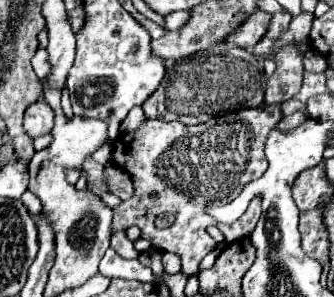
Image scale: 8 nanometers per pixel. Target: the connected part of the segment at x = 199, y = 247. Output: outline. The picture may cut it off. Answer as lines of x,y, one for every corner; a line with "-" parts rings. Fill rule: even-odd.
262,104
260,108
242,108
228,116
218,116
212,122
212,146
192,142
188,126
182,122
146,120
138,130
122,134
114,142
114,164
124,168
134,178
134,198
114,208
112,230
126,230
130,226
142,228
142,238
150,238
152,246
162,252
176,252
182,256
182,272
196,274
200,260
214,250
214,240
206,234
206,226
218,224
202,208
212,204
232,202
242,186
260,178
268,162
264,160
264,144
268,132
282,120
278,104
-
170,180
170,182
164,182
-
172,212
174,224
156,230
156,214

